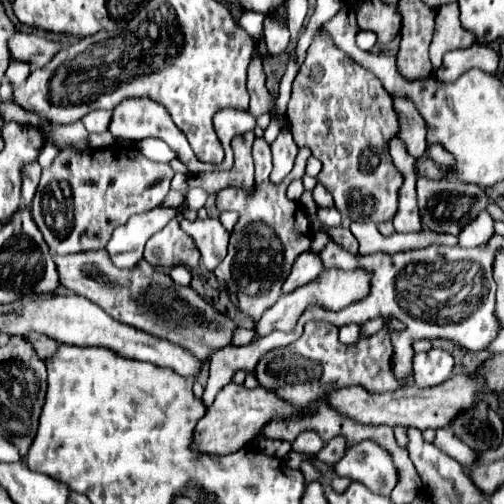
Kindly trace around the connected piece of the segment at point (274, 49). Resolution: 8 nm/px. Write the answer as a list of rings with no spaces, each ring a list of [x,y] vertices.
[[[269,16],[265,18],[265,24],[263,24],[263,36],[265,36],[265,44],[267,44],[267,50],[273,54],[273,56],[279,56],[281,52],[287,50],[289,46],[289,30],[287,28],[281,28],[277,22],[273,22]]]

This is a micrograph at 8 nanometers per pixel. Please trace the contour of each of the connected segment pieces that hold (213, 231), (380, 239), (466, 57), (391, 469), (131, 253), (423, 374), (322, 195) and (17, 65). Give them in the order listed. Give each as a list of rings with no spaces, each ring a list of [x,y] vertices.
[[[197,218],[195,222],[183,220],[181,222],[183,232],[187,232],[199,252],[201,252],[201,264],[213,272],[217,268],[219,262],[223,262],[223,258],[227,256],[227,244],[229,244],[229,230],[225,230],[225,226],[221,224],[219,218]]]
[[[351,224],[351,232],[359,242],[361,254],[373,254],[373,252],[401,252],[401,250],[413,250],[419,246],[431,246],[431,244],[449,244],[455,246],[457,238],[449,234],[435,234],[429,230],[421,230],[415,234],[393,234],[393,236],[381,236],[377,226],[373,224]]]
[[[473,44],[469,48],[451,50],[443,56],[443,64],[433,70],[433,76],[439,82],[453,82],[463,72],[479,68],[483,72],[495,72],[499,66],[499,52],[487,44]]]
[[[363,440],[363,442],[349,446],[345,450],[343,458],[339,462],[335,462],[333,468],[335,468],[337,476],[351,476],[353,480],[363,482],[375,494],[389,496],[397,484],[397,474],[395,474],[395,464],[391,462],[391,454],[387,454],[387,450],[383,450],[377,442],[371,442],[371,440]]]
[[[183,206],[179,208],[153,208],[149,212],[137,214],[135,218],[129,218],[127,224],[115,228],[109,244],[105,250],[109,252],[111,262],[117,268],[131,268],[143,258],[143,248],[145,242],[159,230],[163,228],[171,218],[183,212]]]
[[[441,348],[415,354],[413,358],[413,378],[419,388],[431,388],[453,374],[453,356]]]
[[[321,184],[315,186],[315,190],[313,190],[313,198],[315,198],[315,202],[317,202],[321,208],[331,208],[331,206],[333,206],[333,198],[331,198],[331,194],[327,194],[327,190],[325,190]]]
[[[15,60],[15,62],[11,62],[11,66],[7,70],[7,78],[9,78],[9,82],[13,86],[19,86],[19,84],[23,84],[27,80],[29,72],[31,72],[31,66],[25,66],[25,62]]]

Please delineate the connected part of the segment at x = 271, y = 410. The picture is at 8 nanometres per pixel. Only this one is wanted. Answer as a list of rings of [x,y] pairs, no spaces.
[[[231,382],[223,386],[223,390],[219,390],[215,404],[211,404],[207,408],[207,414],[197,422],[191,440],[191,450],[195,450],[197,454],[217,454],[217,456],[233,454],[235,450],[251,442],[255,436],[259,436],[269,420],[273,420],[275,416],[289,416],[291,412],[295,410],[289,404],[285,404],[279,396],[271,394],[263,386],[247,390],[245,386]]]

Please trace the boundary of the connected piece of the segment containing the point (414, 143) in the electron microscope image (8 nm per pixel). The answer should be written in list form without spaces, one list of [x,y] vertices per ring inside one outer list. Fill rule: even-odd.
[[[393,98],[393,102],[395,102],[395,110],[399,114],[399,120],[401,120],[399,138],[405,142],[407,152],[411,156],[421,158],[425,154],[425,148],[427,148],[427,140],[425,140],[427,126],[425,126],[425,120],[413,108],[413,102],[409,102],[405,98]]]

